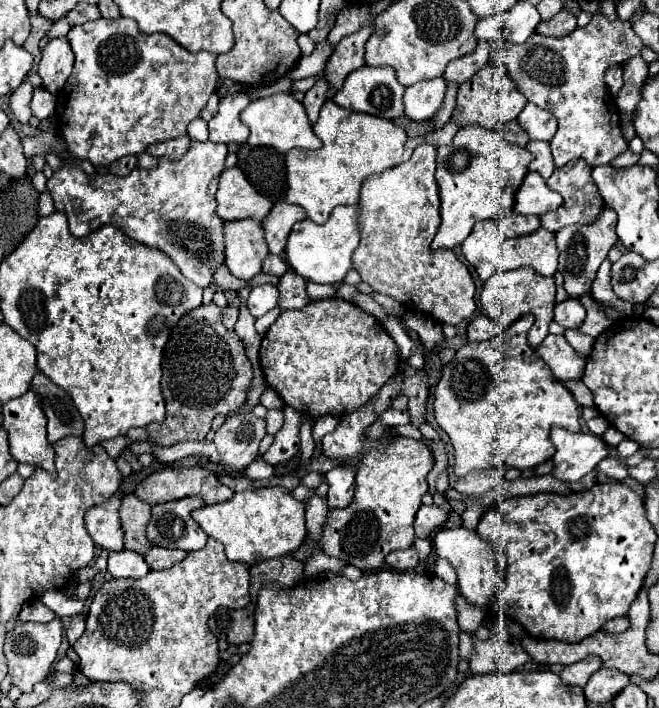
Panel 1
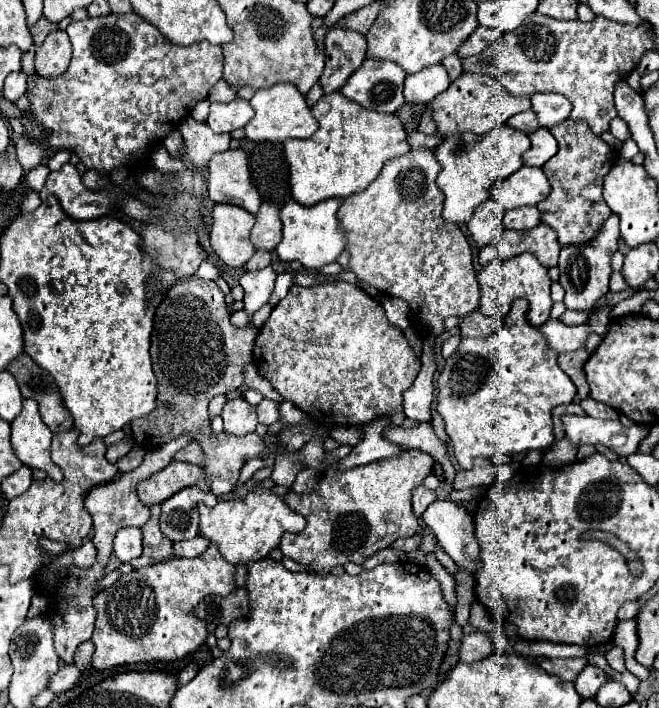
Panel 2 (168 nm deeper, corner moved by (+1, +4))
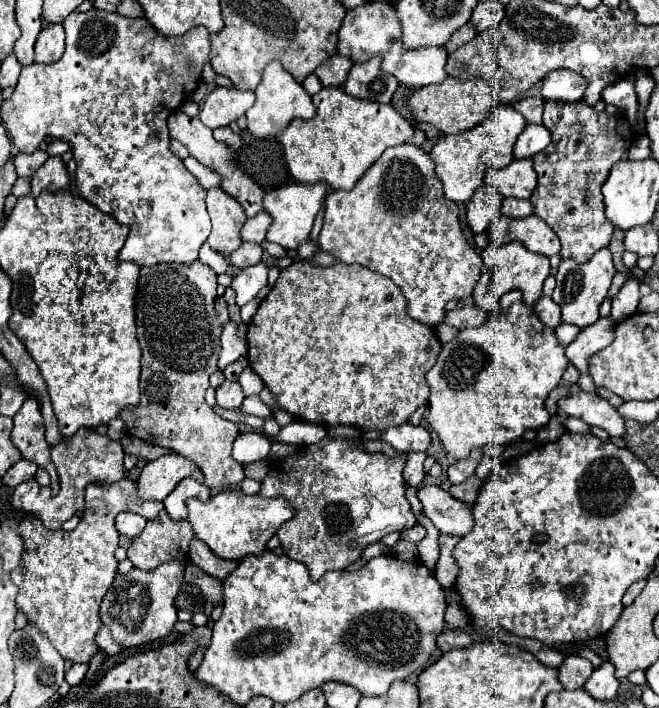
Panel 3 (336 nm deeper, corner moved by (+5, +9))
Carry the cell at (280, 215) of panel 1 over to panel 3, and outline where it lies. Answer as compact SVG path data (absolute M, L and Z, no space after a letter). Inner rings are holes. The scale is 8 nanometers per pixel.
M260 211L258 215L250 217L242 227L242 241L254 241L262 243L266 239L268 227L272 225L272 217L266 211Z

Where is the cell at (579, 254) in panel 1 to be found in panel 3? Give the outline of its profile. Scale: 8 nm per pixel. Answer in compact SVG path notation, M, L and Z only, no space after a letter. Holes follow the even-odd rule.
M608 247L600 249L592 259L588 259L588 263L572 263L572 259L562 259L556 273L556 287L552 293L554 303L558 303L562 309L562 323L572 323L580 329L596 323L600 319L598 307L608 295L614 273L616 269L612 265L612 253Z

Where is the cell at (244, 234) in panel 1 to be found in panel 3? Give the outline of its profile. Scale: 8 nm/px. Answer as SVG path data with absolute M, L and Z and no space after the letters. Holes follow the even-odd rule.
M218 187L208 189L206 205L212 219L212 233L208 237L208 245L220 255L230 255L242 245L240 229L246 221L244 209L234 197L230 197Z

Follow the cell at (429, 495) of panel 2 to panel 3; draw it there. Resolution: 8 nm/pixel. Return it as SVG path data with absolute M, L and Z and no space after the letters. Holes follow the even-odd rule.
M408 453L408 461L404 467L404 481L412 489L420 489L424 481L424 469L422 469L424 459L426 459L426 453Z

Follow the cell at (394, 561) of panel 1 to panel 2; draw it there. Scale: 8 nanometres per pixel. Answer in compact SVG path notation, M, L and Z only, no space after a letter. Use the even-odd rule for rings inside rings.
M414 534L410 538L398 538L394 542L394 548L404 550L404 552L412 552L412 550L418 550L420 544L422 544L422 534Z

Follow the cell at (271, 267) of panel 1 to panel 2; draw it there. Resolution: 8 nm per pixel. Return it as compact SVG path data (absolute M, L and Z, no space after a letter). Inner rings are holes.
M256 250L254 256L252 256L252 260L248 260L244 268L246 268L246 270L260 270L260 268L266 268L270 262L272 262L272 254L270 254L270 252L266 252L266 250Z

